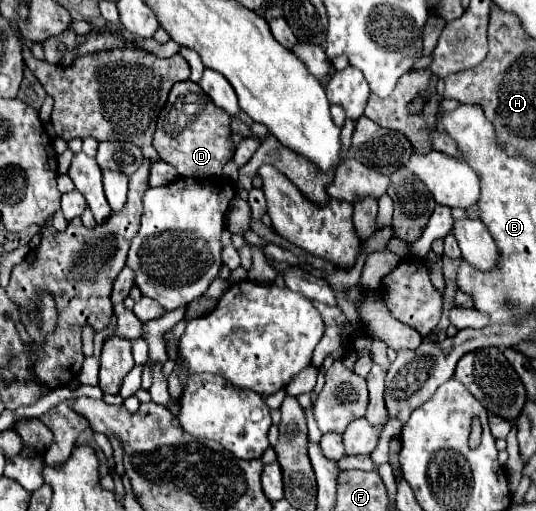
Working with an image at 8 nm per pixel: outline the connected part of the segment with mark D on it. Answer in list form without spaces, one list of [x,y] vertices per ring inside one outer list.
[[[183,81],[171,87],[167,105],[159,113],[153,147],[165,163],[171,163],[183,177],[213,177],[221,175],[235,147],[231,143],[231,115],[223,113],[193,81]]]

